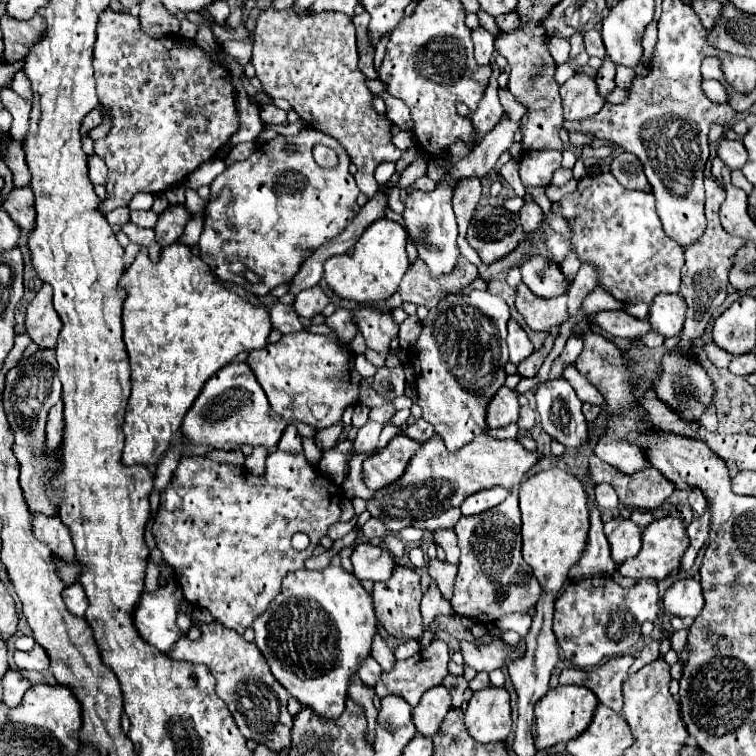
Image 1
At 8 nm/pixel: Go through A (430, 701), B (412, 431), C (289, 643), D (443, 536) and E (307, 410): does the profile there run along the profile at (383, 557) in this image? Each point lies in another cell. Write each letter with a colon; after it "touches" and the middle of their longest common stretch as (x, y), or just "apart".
A: apart
B: apart
C: touches (356, 577)
D: apart
E: apart

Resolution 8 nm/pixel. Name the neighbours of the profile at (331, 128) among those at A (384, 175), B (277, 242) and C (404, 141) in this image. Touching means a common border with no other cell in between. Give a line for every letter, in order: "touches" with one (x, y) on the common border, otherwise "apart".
A: touches (376, 167)
B: touches (333, 137)
C: touches (396, 145)

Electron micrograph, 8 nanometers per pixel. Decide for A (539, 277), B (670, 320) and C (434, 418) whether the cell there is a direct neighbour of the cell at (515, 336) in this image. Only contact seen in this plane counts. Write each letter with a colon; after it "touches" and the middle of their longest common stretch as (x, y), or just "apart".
A: apart
B: apart
C: touches (505, 339)

